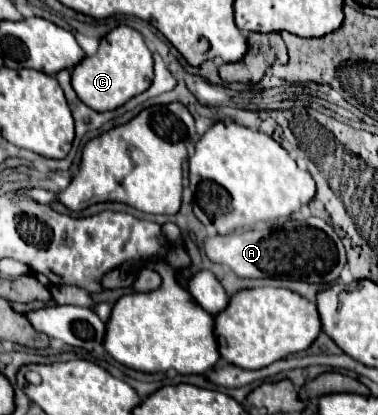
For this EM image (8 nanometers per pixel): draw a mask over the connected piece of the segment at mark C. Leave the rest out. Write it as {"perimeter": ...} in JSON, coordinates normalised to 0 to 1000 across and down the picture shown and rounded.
{"perimeter":[[[312,60],[270,99],[249,133],[222,137],[190,166],[190,210],[217,248],[249,267],[286,267],[328,253],[354,229],[386,219],[402,200],[402,128],[392,123],[376,84],[349,65]]]}

